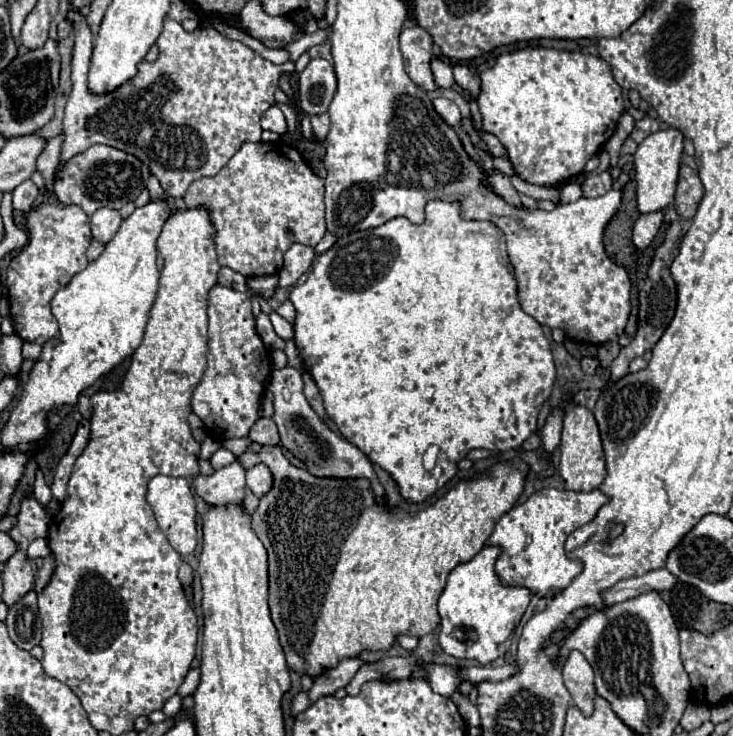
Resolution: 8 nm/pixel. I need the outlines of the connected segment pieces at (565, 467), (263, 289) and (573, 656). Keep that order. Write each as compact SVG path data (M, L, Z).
M572 406L566 412L564 418L564 428L562 428L562 442L560 442L560 468L562 468L562 484L566 490L582 490L590 492L596 490L604 476L606 476L606 466L604 466L604 454L602 454L602 442L598 434L598 426L594 420L594 414L586 406Z
M278 274L248 278L248 288L250 288L256 296L270 300L270 298L276 294L276 288L278 288Z
M578 650L570 652L566 664L562 666L562 678L568 692L572 694L574 704L582 710L582 714L590 716L594 710L596 688L594 688L594 672L582 652Z

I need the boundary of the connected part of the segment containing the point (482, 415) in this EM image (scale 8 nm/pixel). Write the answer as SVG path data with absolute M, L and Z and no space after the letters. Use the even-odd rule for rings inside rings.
M442 200L428 202L426 222L422 226L414 226L406 218L392 218L378 228L366 232L352 232L348 236L338 238L330 250L326 250L314 260L312 272L308 274L306 282L294 286L294 290L290 292L290 302L296 308L294 342L302 358L304 370L314 378L320 390L326 414L332 418L332 422L348 442L358 446L374 464L378 464L392 476L400 496L406 502L420 504L428 500L436 490L440 490L450 478L456 476L458 462L466 458L470 450L474 448L494 448L500 452L514 450L536 432L538 412L542 404L550 398L556 380L550 342L546 340L542 326L532 316L528 316L518 304L516 282L506 254L506 240L502 230L492 222L462 220L456 202ZM430 444L436 444L440 448L440 456L438 464L428 472L422 464L422 456Z

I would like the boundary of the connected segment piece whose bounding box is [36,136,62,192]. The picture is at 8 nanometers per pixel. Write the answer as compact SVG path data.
M56 136L52 140L46 142L46 148L42 150L42 154L36 160L36 170L44 176L46 180L46 188L52 192L54 190L54 170L58 166L58 154L60 154L60 144L62 144L62 136Z

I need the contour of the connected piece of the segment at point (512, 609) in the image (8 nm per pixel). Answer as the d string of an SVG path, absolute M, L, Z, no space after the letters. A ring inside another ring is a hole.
M486 546L470 562L456 566L448 584L438 600L440 612L440 646L454 658L472 658L480 664L492 664L504 654L504 642L518 626L524 610L530 604L530 592L526 588L502 586L494 574L494 562L500 548Z

